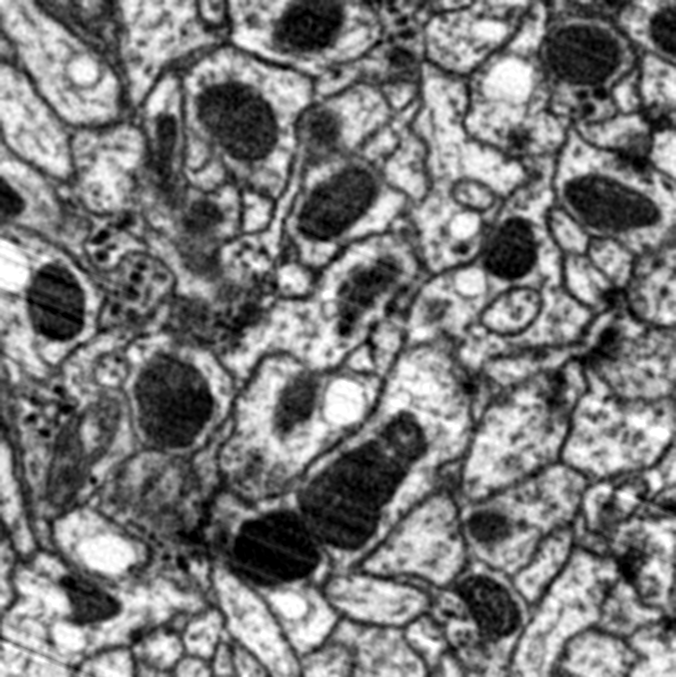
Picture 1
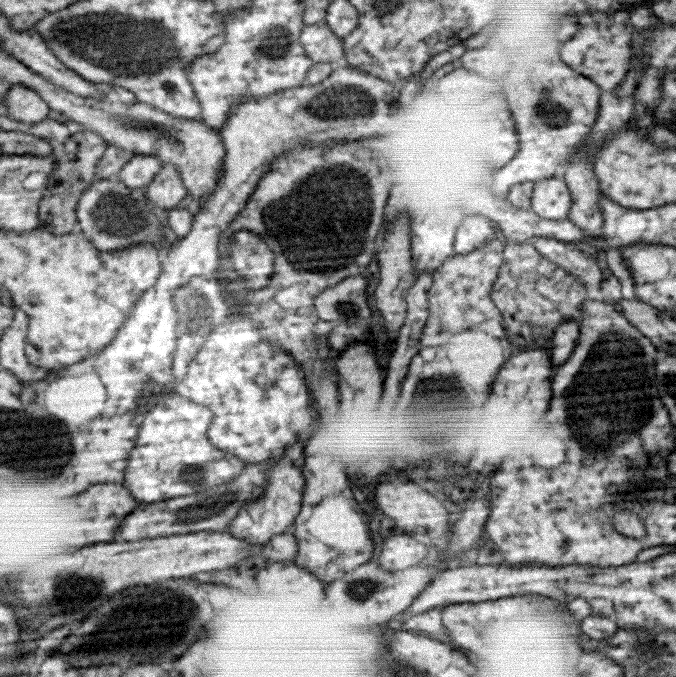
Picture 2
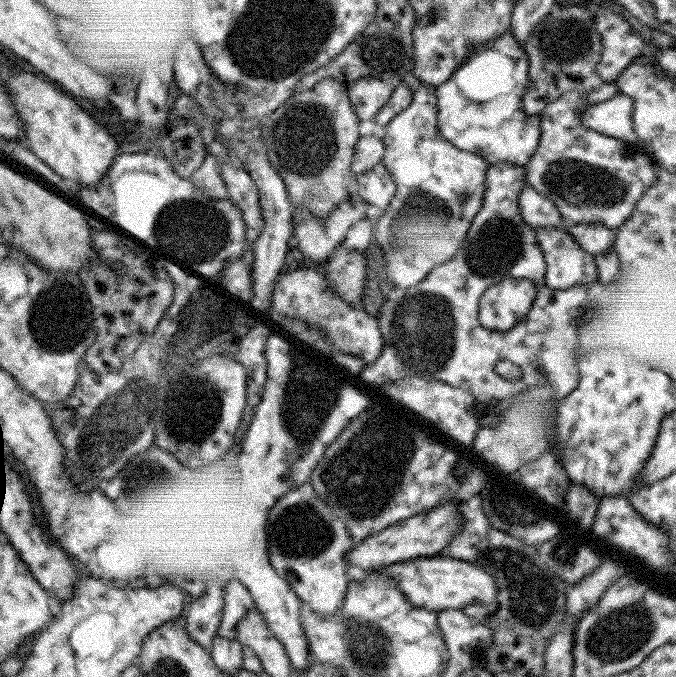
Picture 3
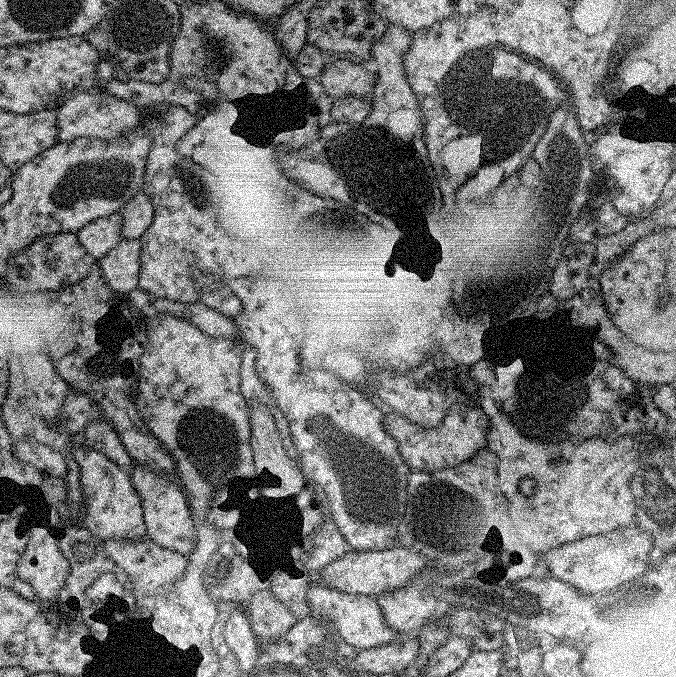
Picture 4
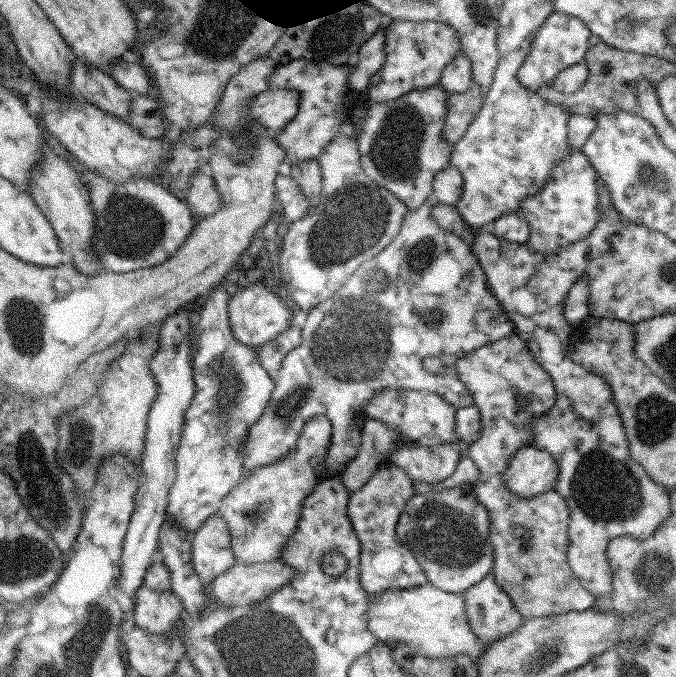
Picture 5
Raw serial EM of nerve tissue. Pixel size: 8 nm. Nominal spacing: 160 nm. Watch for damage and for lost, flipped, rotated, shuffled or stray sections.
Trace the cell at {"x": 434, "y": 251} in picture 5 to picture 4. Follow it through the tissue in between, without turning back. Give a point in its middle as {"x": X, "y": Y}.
{"x": 183, "y": 238}

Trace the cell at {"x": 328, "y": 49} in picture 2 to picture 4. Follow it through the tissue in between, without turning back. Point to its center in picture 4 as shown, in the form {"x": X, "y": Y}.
{"x": 339, "y": 78}

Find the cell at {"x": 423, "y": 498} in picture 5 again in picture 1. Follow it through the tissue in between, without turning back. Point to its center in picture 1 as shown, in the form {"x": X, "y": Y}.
{"x": 506, "y": 531}

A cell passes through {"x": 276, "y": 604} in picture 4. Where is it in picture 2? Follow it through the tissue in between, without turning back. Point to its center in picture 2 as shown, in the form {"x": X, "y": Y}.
{"x": 398, "y": 553}

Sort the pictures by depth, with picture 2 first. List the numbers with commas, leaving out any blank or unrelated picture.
2, 4, 1, 3, 5

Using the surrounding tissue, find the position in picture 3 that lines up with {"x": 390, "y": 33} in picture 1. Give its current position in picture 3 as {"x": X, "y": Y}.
{"x": 370, "y": 35}

